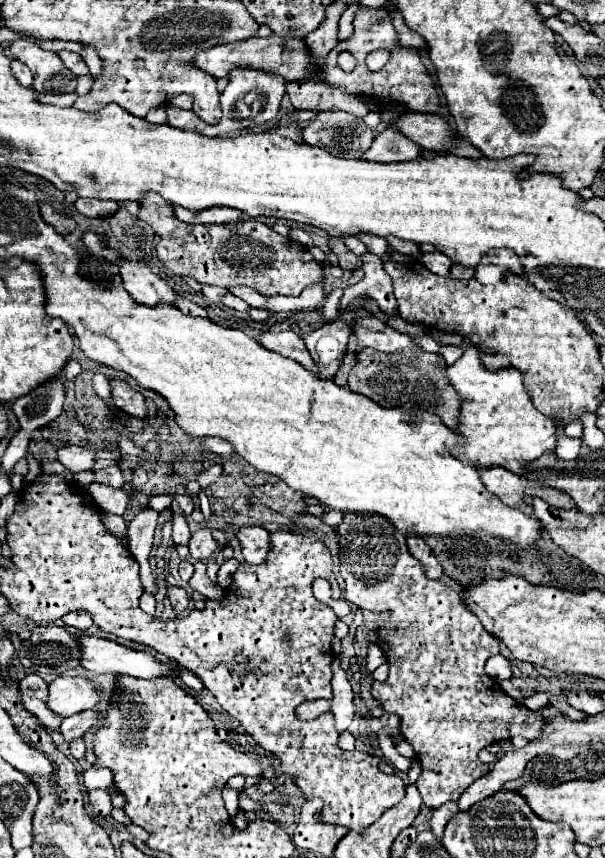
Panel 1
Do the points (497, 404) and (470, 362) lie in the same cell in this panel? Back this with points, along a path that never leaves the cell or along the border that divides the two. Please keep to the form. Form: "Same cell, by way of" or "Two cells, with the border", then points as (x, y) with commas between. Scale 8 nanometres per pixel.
Same cell, by way of (490, 383)

